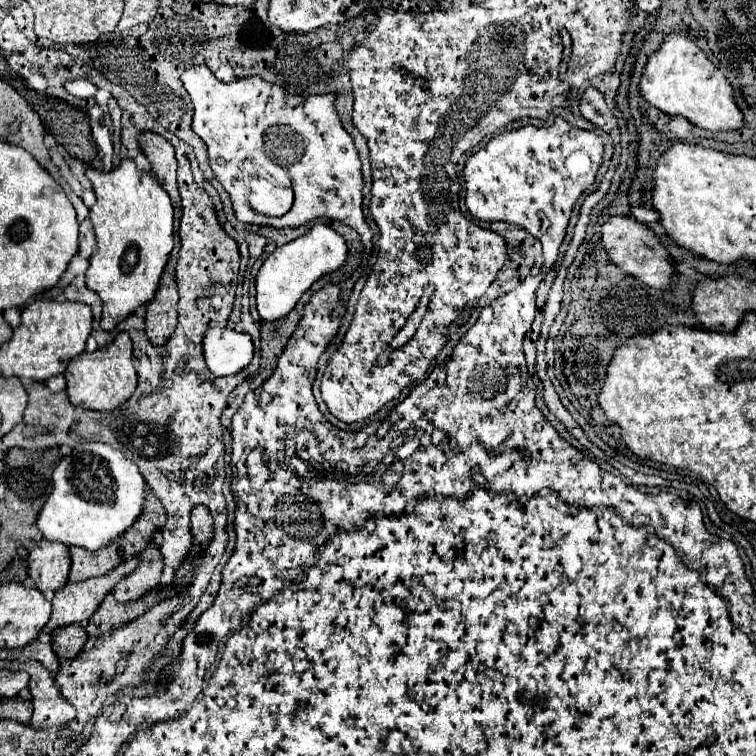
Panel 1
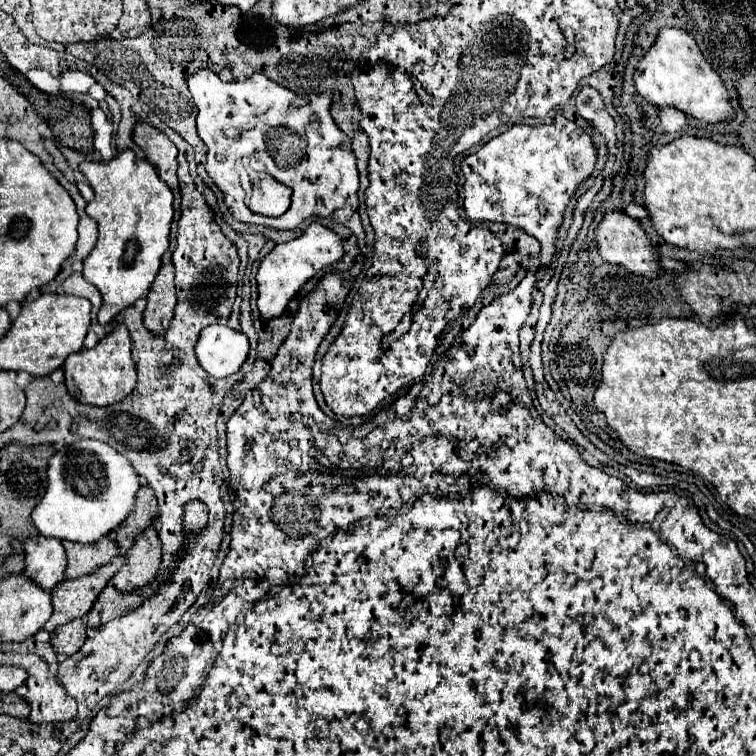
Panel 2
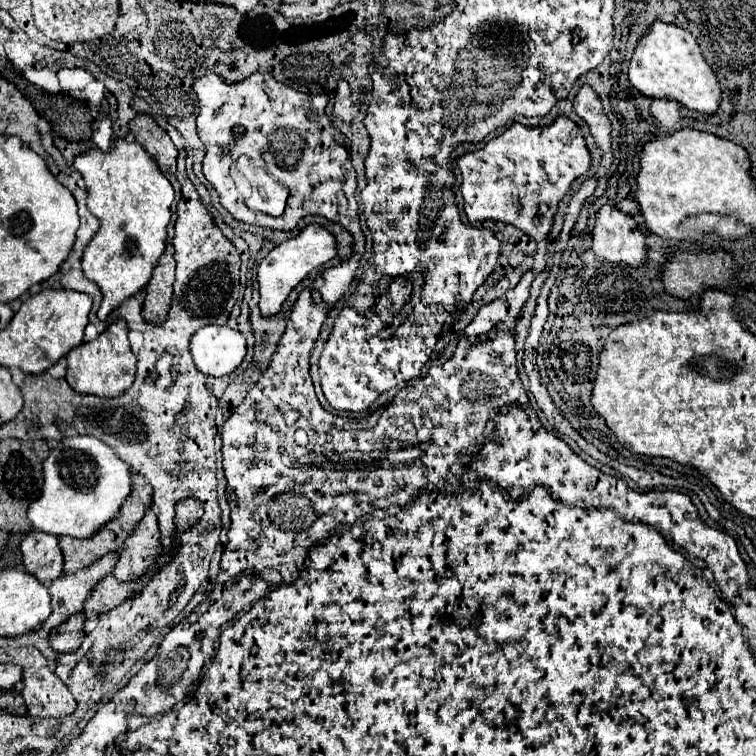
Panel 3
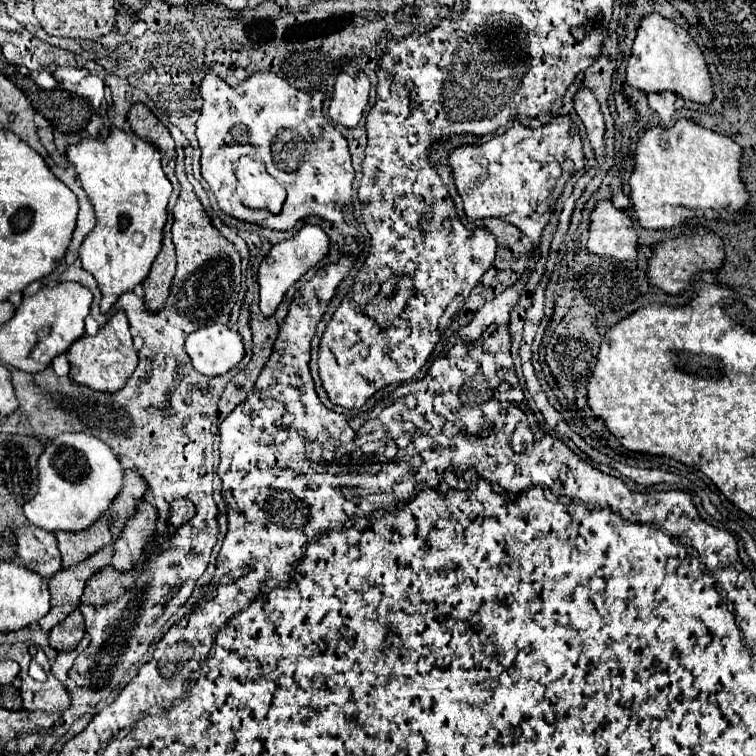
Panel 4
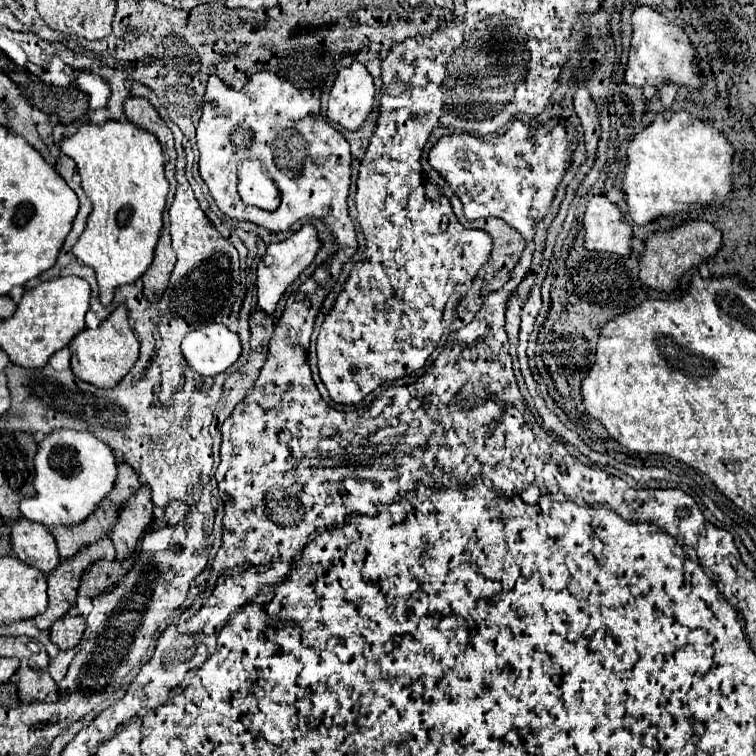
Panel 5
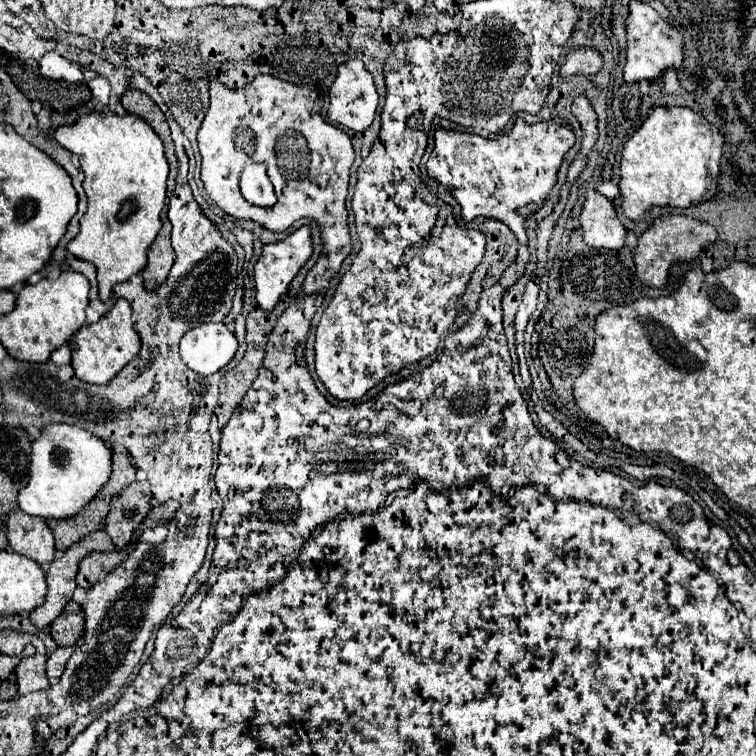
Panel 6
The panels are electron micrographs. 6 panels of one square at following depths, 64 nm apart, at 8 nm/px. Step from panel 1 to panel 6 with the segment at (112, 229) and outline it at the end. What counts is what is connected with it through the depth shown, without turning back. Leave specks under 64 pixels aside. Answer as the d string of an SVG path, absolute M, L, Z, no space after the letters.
M98 110L80 114L74 124L56 128L54 138L66 150L78 154L88 198L80 232L68 242L68 250L96 266L100 300L106 302L114 284L142 272L148 260L148 246L162 228L160 212L166 204L168 178L162 140L146 120L132 116L132 112L104 114Z

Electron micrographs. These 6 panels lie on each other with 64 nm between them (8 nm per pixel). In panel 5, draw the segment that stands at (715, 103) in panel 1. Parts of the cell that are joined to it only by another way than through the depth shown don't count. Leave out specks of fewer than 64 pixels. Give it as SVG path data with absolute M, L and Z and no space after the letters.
M636 6L632 14L632 30L634 32L632 32L630 56L624 72L626 84L642 88L644 84L660 86L664 82L676 82L688 88L700 88L702 82L698 78L698 68L696 68L696 50L692 48L682 28L678 28L666 16L648 6Z

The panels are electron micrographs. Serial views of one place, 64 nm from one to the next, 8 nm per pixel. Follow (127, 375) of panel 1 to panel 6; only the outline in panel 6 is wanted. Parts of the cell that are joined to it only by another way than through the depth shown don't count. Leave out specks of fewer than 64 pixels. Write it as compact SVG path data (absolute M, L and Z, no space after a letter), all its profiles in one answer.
M118 298L114 306L94 324L84 324L72 338L72 368L76 376L90 384L106 384L110 382L138 352L140 352L140 336L134 332L134 320L130 304L124 298Z

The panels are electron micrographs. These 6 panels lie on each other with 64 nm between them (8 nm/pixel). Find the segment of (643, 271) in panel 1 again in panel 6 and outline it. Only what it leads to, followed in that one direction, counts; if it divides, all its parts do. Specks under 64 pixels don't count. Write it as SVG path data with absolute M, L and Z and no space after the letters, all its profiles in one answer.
M596 190L586 192L586 202L582 206L580 224L584 230L584 242L594 248L622 248L624 244L624 224L620 222L612 202L598 194Z

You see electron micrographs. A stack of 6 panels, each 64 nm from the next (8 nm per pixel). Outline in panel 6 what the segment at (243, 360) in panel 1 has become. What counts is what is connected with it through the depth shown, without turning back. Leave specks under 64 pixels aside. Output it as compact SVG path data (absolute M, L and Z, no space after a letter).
M204 322L188 330L180 340L180 356L184 364L200 372L200 376L210 376L224 368L236 354L238 342L234 334L222 322Z

